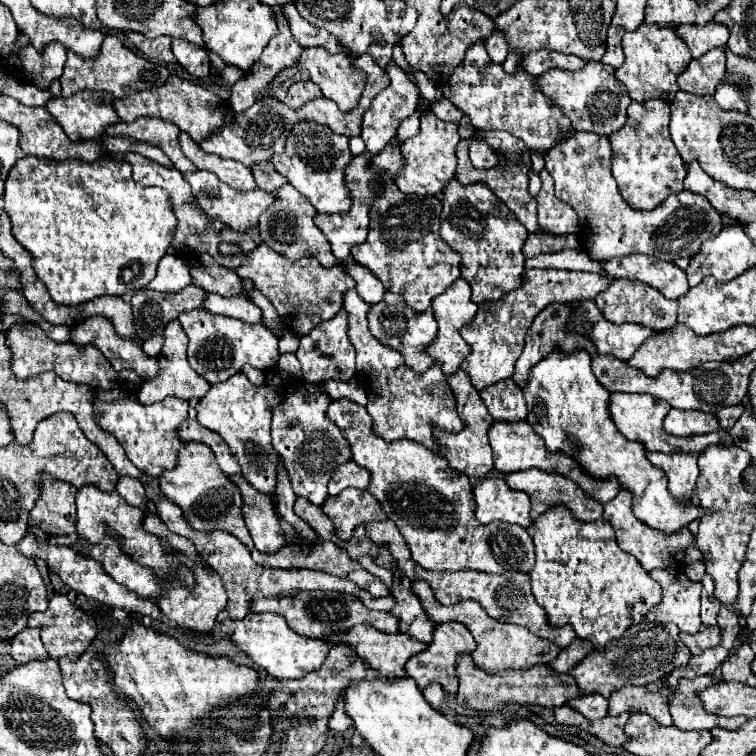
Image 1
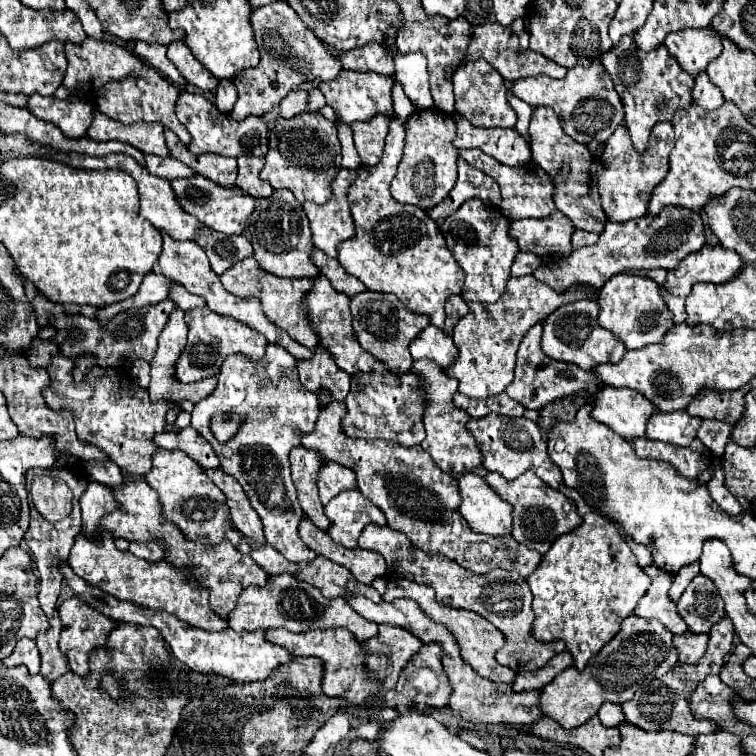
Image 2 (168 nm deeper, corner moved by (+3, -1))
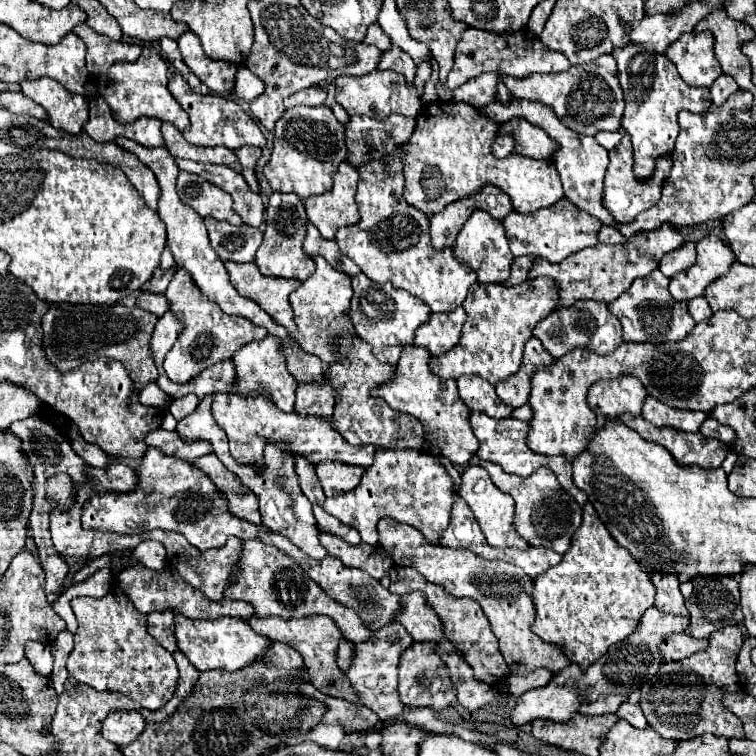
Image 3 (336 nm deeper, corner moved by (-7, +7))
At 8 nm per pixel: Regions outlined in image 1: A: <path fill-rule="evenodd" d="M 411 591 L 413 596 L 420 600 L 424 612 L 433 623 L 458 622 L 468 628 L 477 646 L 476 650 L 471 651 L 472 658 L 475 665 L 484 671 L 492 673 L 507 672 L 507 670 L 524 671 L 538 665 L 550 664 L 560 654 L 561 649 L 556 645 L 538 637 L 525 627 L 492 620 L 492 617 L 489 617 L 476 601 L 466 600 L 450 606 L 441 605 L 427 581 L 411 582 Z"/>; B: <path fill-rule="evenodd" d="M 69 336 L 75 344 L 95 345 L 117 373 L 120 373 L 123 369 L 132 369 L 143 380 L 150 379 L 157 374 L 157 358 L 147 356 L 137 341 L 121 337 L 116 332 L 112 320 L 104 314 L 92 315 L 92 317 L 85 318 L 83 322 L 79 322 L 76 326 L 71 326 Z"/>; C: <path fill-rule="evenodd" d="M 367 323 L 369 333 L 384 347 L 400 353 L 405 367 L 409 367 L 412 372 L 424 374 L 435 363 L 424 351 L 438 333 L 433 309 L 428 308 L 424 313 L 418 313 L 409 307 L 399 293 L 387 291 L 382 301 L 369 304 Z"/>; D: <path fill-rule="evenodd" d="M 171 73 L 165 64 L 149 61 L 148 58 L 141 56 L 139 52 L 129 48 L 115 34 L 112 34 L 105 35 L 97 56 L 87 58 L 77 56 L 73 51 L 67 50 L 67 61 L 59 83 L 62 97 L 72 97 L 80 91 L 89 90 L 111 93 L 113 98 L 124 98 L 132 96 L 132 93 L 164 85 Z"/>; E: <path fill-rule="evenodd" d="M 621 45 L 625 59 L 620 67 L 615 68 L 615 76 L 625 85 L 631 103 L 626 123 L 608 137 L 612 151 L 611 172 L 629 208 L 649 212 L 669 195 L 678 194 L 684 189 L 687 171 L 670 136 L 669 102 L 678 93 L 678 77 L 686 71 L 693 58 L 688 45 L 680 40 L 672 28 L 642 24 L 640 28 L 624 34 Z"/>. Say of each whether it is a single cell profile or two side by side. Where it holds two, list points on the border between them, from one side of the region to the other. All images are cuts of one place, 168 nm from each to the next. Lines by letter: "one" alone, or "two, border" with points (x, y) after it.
A: one
B: one
C: one
D: one
E: two, border (631, 101), (635, 100), (643, 103), (650, 98), (658, 98), (668, 102)

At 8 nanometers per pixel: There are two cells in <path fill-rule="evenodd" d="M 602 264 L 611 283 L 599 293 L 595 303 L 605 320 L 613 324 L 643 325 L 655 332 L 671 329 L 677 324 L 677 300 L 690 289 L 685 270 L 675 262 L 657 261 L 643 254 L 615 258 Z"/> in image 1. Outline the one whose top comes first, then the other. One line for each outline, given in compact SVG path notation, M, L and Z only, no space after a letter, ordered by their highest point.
M635 254L602 264L609 278L640 280L659 289L667 299L680 300L690 289L685 270L680 269L675 262L657 261L650 256Z
M628 278L611 279L608 287L595 298L596 306L605 320L613 324L637 324L655 332L671 329L677 324L677 300L667 299L659 289L640 280Z

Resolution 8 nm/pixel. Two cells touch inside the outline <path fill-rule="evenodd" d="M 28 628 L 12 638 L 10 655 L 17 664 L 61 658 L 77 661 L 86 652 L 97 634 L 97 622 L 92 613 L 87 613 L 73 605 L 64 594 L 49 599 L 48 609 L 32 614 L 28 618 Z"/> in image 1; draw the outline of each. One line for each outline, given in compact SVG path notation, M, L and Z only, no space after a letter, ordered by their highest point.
M64 594L54 595L49 599L48 609L32 614L31 618L28 618L28 624L31 628L38 628L48 658L56 660L81 659L97 634L97 622L92 617L92 613L87 613L73 605Z
M28 626L11 640L12 649L10 655L17 664L24 665L24 663L48 659L38 628Z

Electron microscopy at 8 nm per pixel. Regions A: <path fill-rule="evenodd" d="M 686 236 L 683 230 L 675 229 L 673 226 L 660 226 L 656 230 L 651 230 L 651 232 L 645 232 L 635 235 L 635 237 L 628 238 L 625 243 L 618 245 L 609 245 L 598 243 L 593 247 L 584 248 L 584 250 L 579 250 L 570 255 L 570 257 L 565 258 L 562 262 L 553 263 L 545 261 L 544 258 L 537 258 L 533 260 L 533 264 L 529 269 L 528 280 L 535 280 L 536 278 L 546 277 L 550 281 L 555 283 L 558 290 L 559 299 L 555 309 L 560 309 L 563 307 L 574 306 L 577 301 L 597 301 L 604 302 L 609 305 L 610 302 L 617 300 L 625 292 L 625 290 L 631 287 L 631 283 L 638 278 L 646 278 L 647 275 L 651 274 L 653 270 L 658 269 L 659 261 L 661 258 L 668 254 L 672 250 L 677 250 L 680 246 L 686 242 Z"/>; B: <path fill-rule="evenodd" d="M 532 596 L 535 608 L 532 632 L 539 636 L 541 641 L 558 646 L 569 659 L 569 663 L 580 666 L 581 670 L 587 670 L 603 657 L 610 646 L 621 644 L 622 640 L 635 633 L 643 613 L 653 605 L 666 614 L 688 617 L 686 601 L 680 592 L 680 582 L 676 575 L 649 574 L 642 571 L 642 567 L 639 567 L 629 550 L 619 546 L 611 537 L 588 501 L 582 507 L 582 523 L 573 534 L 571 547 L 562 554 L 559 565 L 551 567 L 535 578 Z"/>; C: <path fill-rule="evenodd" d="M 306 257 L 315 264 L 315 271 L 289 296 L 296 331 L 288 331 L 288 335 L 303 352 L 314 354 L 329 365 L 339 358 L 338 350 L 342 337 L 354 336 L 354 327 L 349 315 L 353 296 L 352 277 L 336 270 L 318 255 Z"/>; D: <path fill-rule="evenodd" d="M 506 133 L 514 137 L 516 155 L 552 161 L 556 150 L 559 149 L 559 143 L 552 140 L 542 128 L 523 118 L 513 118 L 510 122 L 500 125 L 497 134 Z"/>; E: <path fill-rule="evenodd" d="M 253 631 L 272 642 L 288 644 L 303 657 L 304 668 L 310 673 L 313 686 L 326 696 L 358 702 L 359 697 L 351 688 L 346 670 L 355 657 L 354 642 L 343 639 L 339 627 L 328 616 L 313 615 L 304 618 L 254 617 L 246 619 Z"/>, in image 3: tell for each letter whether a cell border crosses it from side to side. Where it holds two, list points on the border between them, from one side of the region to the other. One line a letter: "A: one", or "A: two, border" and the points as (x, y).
A: one
B: two, border (653, 574), (651, 581), (655, 590), (654, 604)
C: one
D: one
E: two, border (342, 639), (338, 642), (335, 650), (335, 663), (344, 673)

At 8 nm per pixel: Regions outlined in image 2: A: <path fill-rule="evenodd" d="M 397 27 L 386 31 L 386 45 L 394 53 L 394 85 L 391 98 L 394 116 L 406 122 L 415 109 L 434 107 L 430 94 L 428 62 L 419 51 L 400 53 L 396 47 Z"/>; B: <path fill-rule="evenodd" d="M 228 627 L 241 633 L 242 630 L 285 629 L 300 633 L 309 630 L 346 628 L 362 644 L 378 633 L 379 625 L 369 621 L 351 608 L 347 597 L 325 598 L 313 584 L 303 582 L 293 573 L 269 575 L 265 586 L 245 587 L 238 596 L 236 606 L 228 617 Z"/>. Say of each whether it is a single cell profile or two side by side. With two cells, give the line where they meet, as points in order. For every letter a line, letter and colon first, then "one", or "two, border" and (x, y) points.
A: two, border (394, 79), (399, 82), (402, 90), (416, 108)
B: one

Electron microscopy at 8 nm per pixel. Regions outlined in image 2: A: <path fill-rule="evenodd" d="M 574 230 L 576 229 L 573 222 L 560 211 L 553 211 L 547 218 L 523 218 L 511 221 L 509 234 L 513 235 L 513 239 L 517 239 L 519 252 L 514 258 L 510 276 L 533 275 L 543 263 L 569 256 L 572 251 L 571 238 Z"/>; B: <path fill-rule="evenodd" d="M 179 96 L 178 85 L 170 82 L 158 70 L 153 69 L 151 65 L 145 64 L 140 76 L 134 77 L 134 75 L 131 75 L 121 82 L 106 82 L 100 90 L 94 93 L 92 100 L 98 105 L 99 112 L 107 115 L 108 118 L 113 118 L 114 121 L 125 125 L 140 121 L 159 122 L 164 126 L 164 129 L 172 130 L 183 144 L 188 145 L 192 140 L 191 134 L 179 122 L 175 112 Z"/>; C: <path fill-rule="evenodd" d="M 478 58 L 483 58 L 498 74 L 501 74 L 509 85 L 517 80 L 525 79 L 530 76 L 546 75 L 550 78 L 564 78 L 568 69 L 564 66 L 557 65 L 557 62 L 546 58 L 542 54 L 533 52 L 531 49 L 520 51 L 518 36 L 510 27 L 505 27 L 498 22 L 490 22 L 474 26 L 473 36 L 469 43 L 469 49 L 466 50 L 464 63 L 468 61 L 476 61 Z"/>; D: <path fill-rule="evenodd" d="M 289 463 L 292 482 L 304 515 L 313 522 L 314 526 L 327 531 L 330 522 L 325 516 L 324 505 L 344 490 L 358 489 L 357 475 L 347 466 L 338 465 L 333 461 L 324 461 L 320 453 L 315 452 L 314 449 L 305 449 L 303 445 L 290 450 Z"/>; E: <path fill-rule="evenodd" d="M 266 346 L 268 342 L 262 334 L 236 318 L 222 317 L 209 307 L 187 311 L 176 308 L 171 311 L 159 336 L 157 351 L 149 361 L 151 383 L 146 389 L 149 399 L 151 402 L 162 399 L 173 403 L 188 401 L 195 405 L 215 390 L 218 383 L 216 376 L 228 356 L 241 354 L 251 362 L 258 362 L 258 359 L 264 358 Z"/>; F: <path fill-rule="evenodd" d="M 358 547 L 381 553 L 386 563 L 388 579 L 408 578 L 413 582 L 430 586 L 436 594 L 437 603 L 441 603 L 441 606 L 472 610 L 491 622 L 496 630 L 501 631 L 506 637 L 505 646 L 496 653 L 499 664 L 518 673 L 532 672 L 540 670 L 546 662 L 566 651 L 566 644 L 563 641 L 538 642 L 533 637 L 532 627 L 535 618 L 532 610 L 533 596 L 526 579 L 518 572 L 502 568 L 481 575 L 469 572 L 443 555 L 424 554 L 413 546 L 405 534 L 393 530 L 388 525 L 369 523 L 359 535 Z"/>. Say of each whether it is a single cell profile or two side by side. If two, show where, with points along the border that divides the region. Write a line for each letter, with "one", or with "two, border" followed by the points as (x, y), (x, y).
A: two, border (519, 251), (534, 252), (544, 262)
B: one
C: one
D: two, border (326, 461), (317, 472), (316, 478), (318, 497), (324, 504)
E: two, border (184, 311), (187, 338), (176, 359), (173, 375), (184, 382), (215, 377)
F: one

